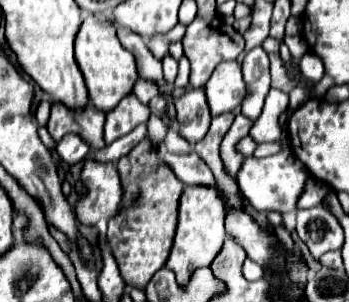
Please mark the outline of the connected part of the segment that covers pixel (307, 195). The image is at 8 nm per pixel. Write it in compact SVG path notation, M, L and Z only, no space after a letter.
M309 179L307 181L307 191L303 191L303 195L299 197L299 209L307 209L307 207L317 207L317 205L325 205L325 197L331 193L333 189L325 183L319 183L317 179Z

